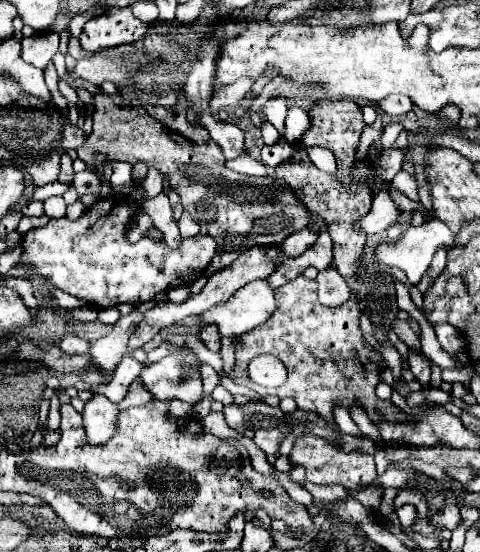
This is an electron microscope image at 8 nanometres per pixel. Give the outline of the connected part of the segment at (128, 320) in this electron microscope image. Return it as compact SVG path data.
M150 303L136 305L136 313L130 313L128 317L120 317L114 323L112 331L90 347L90 357L96 365L96 369L104 369L104 371L108 371L108 375L114 373L118 363L124 359L124 347L128 343L128 337L132 335L132 331L136 329L136 323L140 323L140 319L148 311L148 307L150 307Z

